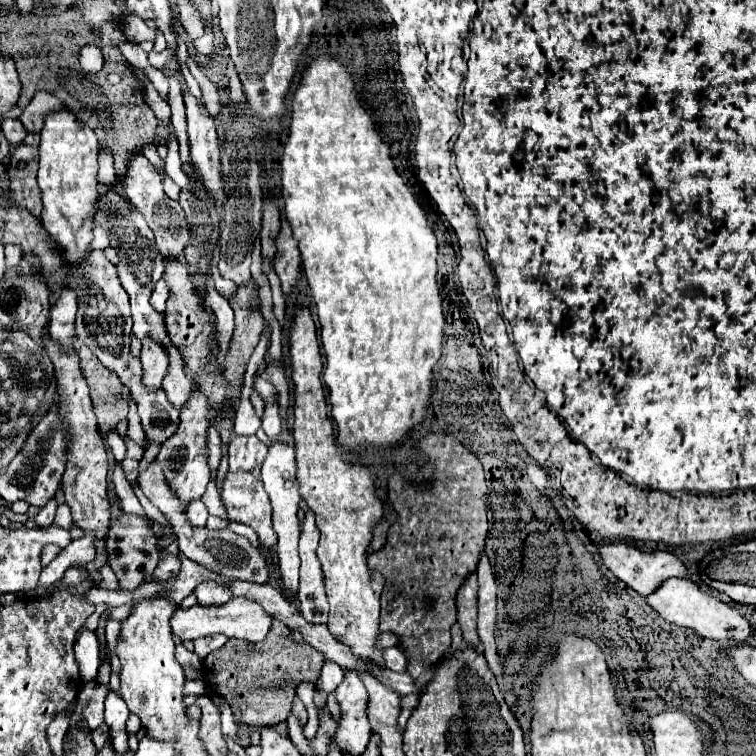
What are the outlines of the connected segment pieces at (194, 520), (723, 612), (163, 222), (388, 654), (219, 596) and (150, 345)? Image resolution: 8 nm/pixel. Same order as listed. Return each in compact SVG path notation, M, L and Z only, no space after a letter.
M201 500L189 502L189 506L187 506L187 518L189 518L189 522L193 526L205 526L207 516L209 516L209 512L207 512L207 508L205 508L205 504Z
M681 578L665 580L655 594L647 596L647 604L655 608L667 622L691 628L703 638L721 640L721 642L749 642L755 634L755 628L745 616L741 616L733 606L703 592L703 588L699 588L691 580L681 580Z
M133 154L133 158L129 158L129 170L125 170L125 182L121 182L119 188L127 194L131 204L145 216L149 228L155 234L159 252L163 256L181 258L183 248L189 244L189 230L187 230L185 214L175 200L167 198L167 194L163 192L163 186L161 186L161 176L157 174L155 166L143 154Z
M385 648L383 650L385 666L395 672L405 672L405 656L397 648Z
M203 582L194 590L198 603L203 606L217 606L225 604L232 597L232 593L215 584L215 582Z
M151 336L143 338L143 348L141 348L141 364L143 364L143 374L145 374L145 384L149 388L157 388L163 382L163 376L167 374L169 366L169 354L165 346Z

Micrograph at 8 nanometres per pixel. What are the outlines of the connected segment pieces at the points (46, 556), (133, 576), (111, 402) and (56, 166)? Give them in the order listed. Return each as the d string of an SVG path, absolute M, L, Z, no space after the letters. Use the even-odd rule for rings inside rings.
M45 544L43 552L41 552L41 564L43 567L47 566L51 560L55 560L61 554L63 548L59 548L57 544Z
M121 514L117 518L117 522L113 522L109 528L107 552L109 552L109 564L111 564L117 580L119 580L119 586L129 588L129 590L141 586L159 562L157 536L153 532L149 518L139 516L139 514Z
M87 346L79 348L79 358L83 376L91 388L93 410L97 414L97 428L107 434L121 420L127 420L127 402L119 398L121 380L117 374L105 368Z
M67 108L47 114L39 144L39 188L43 192L41 220L55 242L65 250L67 262L79 262L91 248L91 228L97 192L97 150L93 130Z

